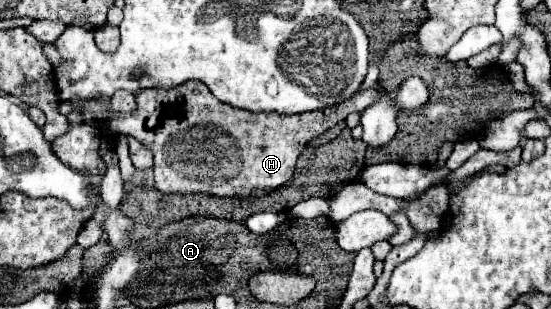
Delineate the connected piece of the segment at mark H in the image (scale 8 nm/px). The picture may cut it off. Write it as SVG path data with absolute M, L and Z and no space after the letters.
M190 80L178 88L158 90L148 88L136 94L136 110L130 114L120 114L118 120L112 124L114 132L122 132L126 136L134 136L140 140L152 154L154 154L154 186L160 192L168 194L188 194L188 192L202 192L214 194L218 198L256 198L266 196L274 188L286 184L298 160L298 154L304 150L308 140L320 136L336 122L344 120L350 112L364 112L374 100L378 100L380 88L360 88L352 98L338 106L312 110L306 114L266 114L266 112L250 112L242 108L234 108L230 104L220 102L210 94L204 82Z

